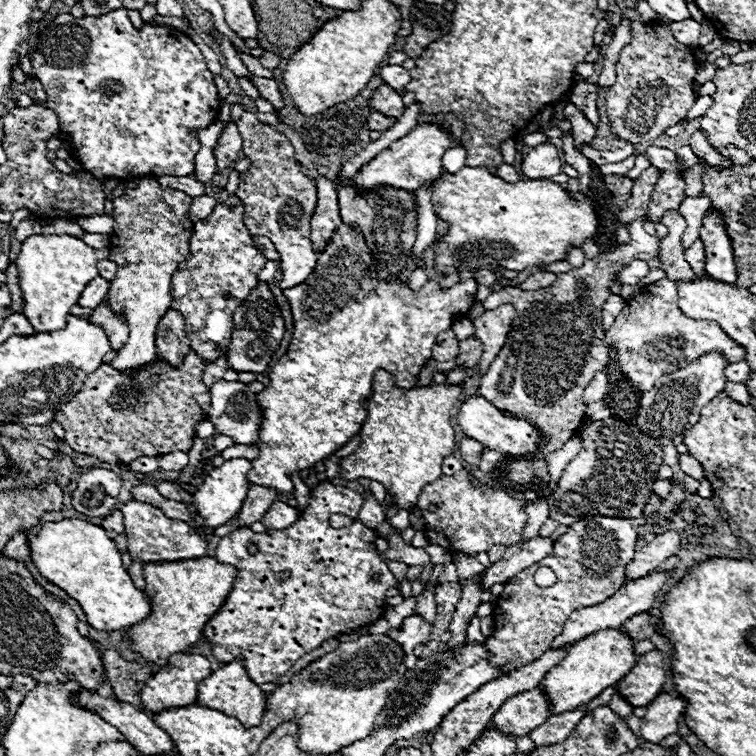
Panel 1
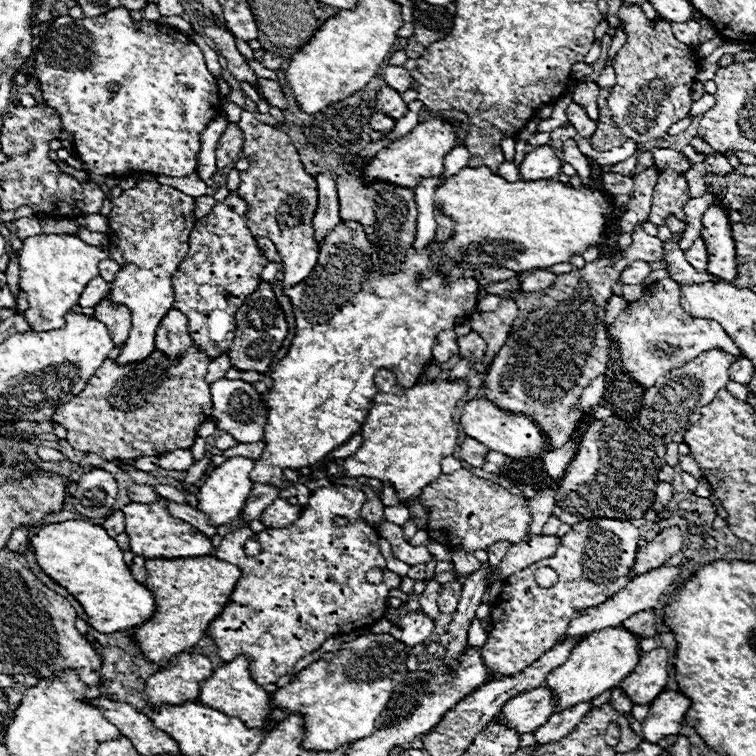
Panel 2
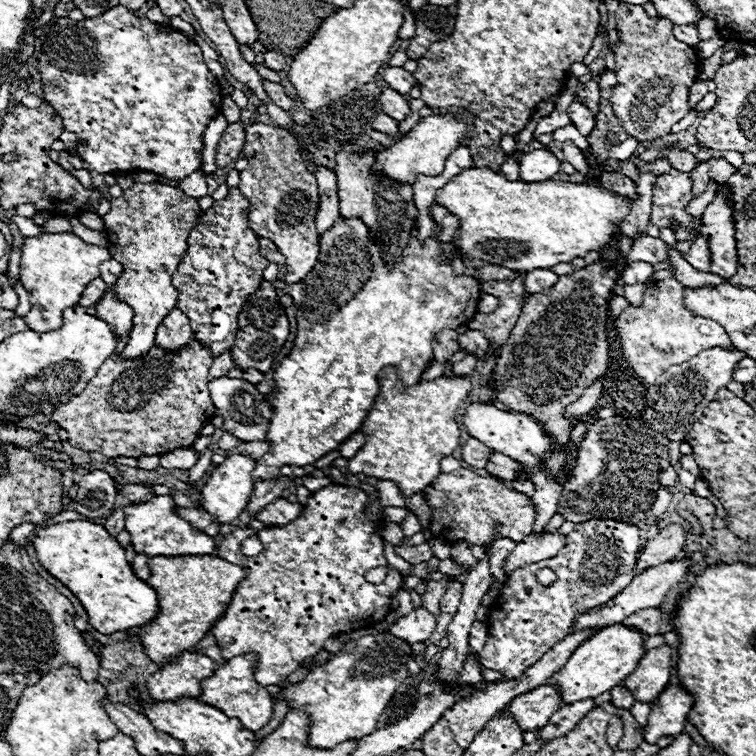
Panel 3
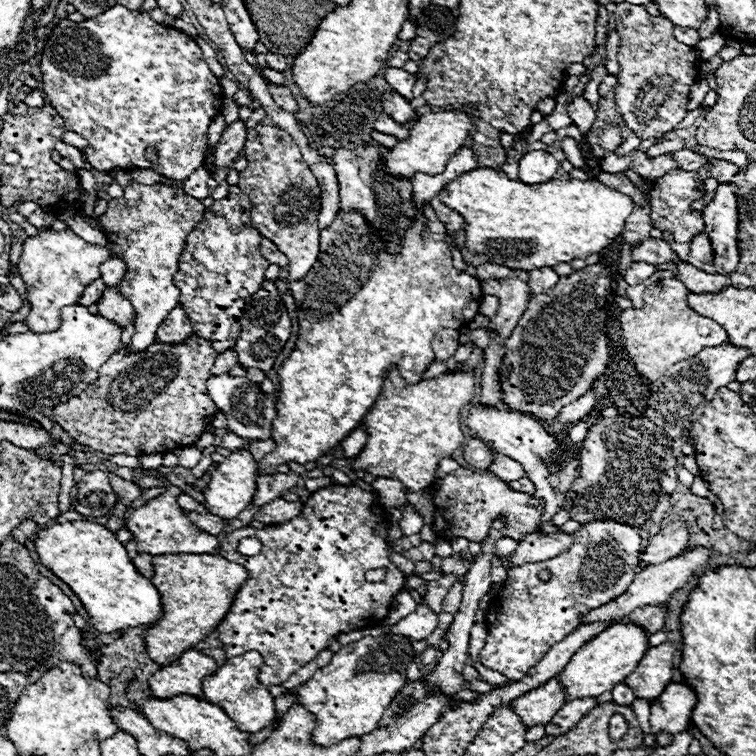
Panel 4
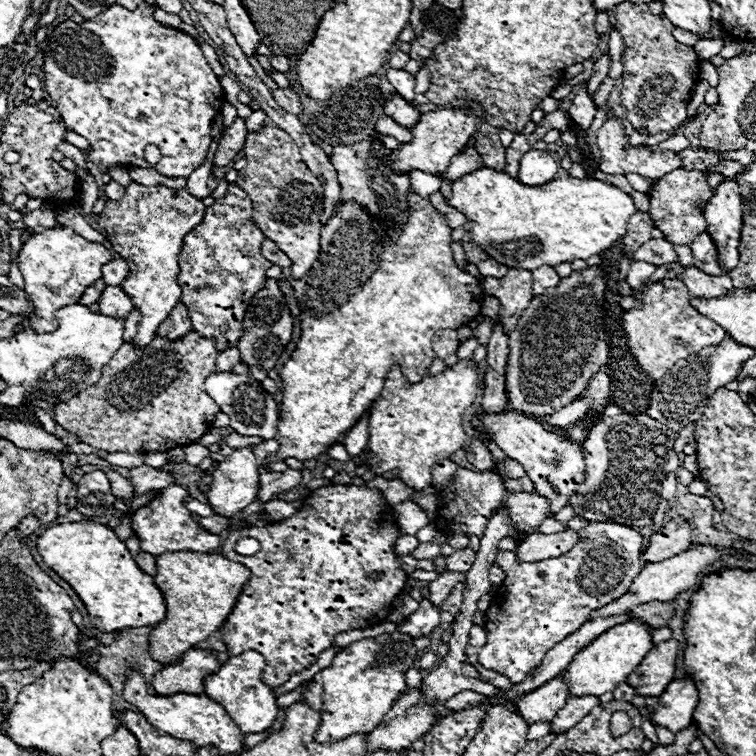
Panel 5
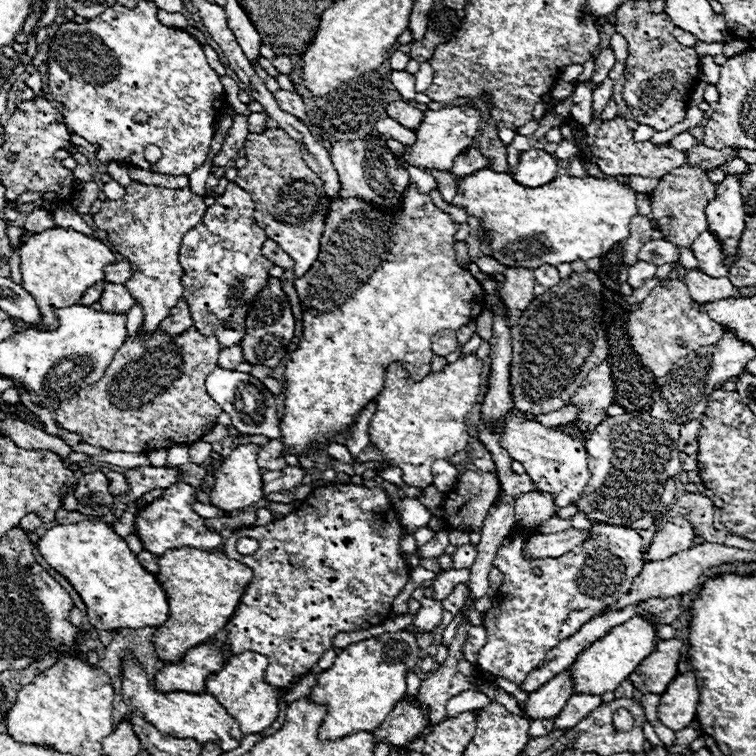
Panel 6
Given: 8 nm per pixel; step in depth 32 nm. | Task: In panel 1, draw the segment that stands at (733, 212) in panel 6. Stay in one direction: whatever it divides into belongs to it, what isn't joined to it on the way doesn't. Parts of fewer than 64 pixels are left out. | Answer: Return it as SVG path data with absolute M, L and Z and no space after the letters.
M708 210L702 220L700 238L706 246L706 274L712 280L734 284L736 282L736 262L732 240L728 236L724 216L716 210Z

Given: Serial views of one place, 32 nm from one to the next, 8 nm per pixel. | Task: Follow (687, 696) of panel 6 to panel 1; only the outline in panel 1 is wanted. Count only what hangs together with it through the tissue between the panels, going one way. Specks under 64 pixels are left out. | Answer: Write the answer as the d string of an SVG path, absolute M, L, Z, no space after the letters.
M662 692L660 696L656 696L656 700L648 704L648 712L642 718L640 738L652 744L658 744L664 736L676 734L686 706L688 706L688 700L684 700L680 694Z

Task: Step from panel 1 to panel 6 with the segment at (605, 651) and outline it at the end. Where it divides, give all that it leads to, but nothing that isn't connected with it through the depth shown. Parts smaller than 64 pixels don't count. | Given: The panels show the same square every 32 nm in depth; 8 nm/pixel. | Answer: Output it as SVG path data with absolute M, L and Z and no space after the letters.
M634 614L628 622L612 628L606 636L602 636L592 648L586 648L576 662L572 664L572 676L576 676L576 694L604 694L614 692L620 682L624 682L640 662L654 652L656 648L656 624L642 614Z

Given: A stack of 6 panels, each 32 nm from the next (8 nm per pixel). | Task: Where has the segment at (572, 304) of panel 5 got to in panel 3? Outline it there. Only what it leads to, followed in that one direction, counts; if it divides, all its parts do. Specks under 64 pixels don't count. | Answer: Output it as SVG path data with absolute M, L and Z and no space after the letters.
M588 264L568 276L560 276L552 288L530 294L510 338L500 350L494 372L498 402L536 418L558 446L568 442L570 428L574 426L572 420L564 420L564 408L578 400L608 368L606 308L620 270L620 264Z

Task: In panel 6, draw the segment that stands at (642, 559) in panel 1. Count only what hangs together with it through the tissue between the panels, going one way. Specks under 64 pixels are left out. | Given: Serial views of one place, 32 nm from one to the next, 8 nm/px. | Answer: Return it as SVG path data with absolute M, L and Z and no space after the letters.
M684 516L670 518L656 532L652 546L644 554L644 560L664 560L676 552L682 552L684 548L690 548L694 544L694 538L694 526L690 520Z

